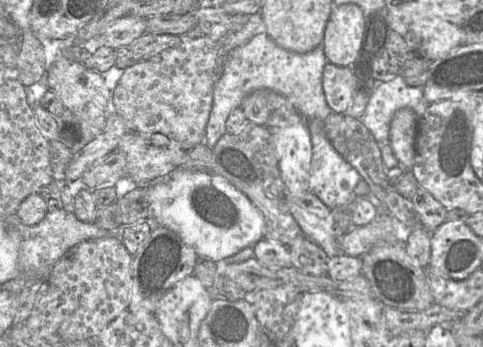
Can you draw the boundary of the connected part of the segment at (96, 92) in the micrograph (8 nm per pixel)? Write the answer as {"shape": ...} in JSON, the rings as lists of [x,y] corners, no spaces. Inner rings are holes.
{"shape":[[[58,55],[51,68],[46,73],[47,84],[55,92],[65,107],[72,113],[80,112],[88,105],[102,106],[108,114],[112,109],[112,92],[105,85],[102,74],[80,63],[70,61],[63,55]]]}

